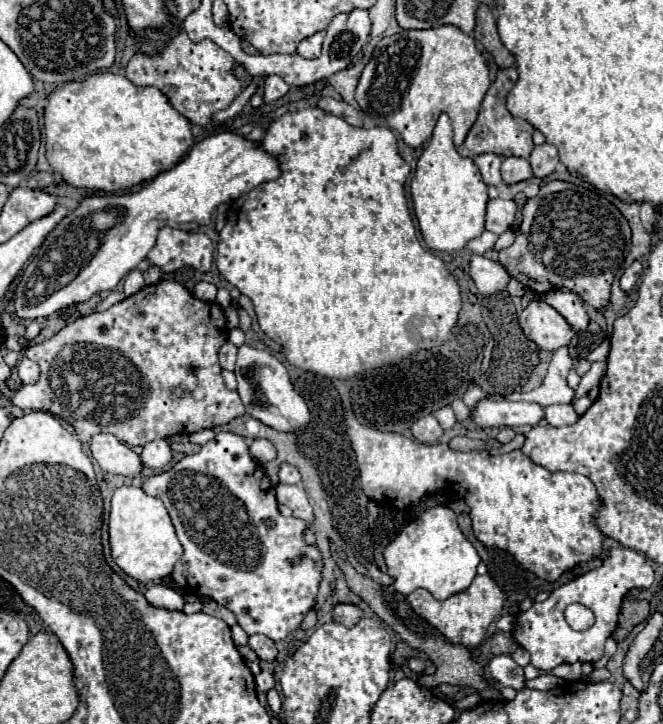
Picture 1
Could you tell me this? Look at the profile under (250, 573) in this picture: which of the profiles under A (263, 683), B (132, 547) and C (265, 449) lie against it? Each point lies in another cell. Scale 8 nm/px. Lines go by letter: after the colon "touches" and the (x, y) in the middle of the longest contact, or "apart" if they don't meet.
A: apart
B: touches (171, 523)
C: touches (251, 455)

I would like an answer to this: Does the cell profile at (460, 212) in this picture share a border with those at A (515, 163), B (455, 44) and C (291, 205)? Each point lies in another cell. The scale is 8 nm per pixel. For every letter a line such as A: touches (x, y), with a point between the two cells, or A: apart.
A: apart
B: touches (451, 129)
C: touches (409, 177)

